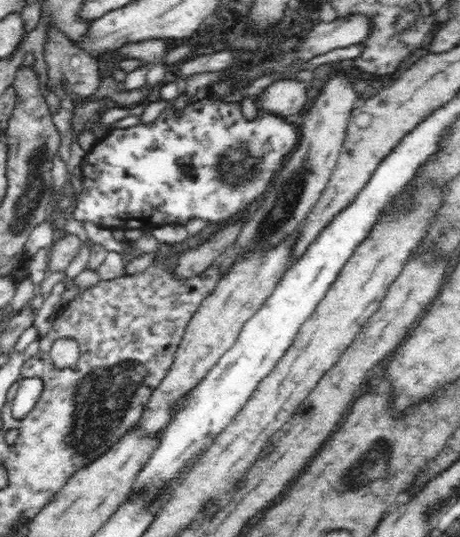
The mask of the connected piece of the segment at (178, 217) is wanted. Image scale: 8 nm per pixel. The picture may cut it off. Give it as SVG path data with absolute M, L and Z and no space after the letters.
M210 100L194 102L182 110L178 118L170 108L164 110L150 124L140 123L134 128L111 129L106 138L98 140L81 162L84 174L74 219L90 220L102 228L154 229L160 224L184 224L190 218L210 222L224 222L256 198L264 194L268 182L280 170L284 158L294 151L298 130L286 124L280 115L258 114L256 120L246 120L238 104L218 104Z

